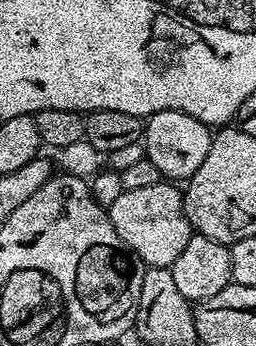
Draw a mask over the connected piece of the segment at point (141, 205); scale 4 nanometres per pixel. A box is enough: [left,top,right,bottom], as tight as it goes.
[108,180,192,267]

